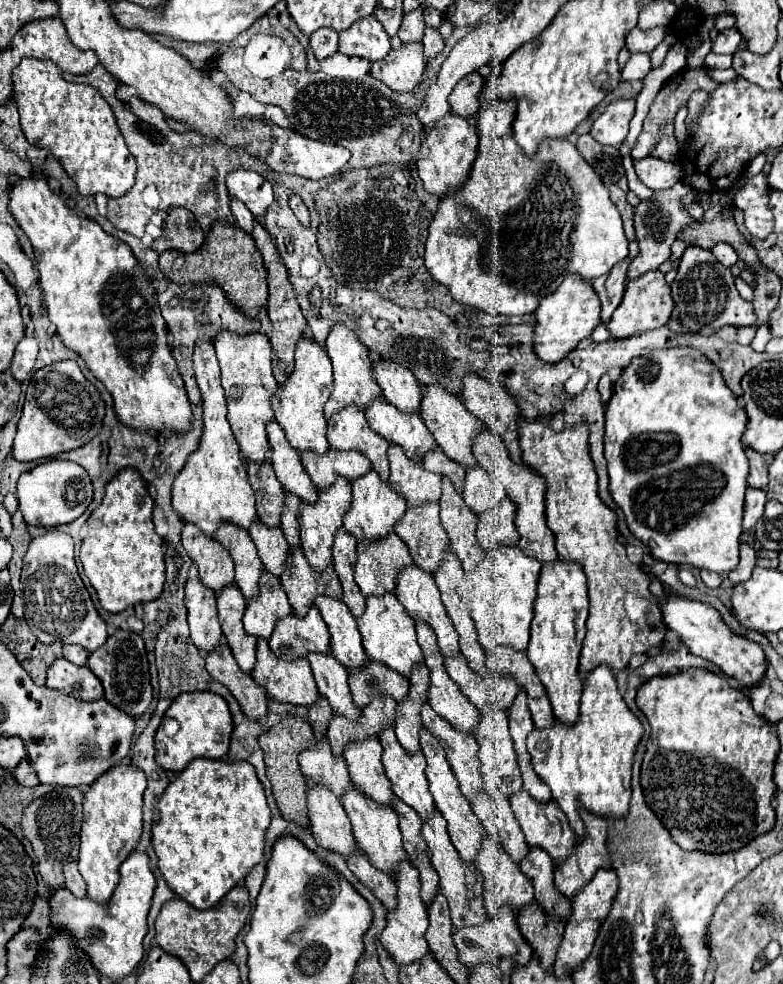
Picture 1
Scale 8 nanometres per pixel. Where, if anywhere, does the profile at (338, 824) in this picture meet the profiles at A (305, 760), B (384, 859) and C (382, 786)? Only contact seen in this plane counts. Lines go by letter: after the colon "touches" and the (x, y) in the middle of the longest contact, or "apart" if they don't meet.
A: touches (327, 786)
B: touches (350, 822)
C: apart

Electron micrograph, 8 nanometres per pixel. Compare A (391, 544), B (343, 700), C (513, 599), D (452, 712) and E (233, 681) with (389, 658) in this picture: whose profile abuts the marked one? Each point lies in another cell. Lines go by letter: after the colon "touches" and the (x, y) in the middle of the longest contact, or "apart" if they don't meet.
A: touches (381, 594)
B: apart
C: apart
D: touches (418, 642)
E: apart

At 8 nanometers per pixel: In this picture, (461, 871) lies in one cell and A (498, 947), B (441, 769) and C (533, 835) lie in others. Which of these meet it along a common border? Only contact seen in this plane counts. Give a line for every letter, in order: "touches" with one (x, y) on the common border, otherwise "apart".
A: touches (471, 925)
B: touches (450, 838)
C: apart

